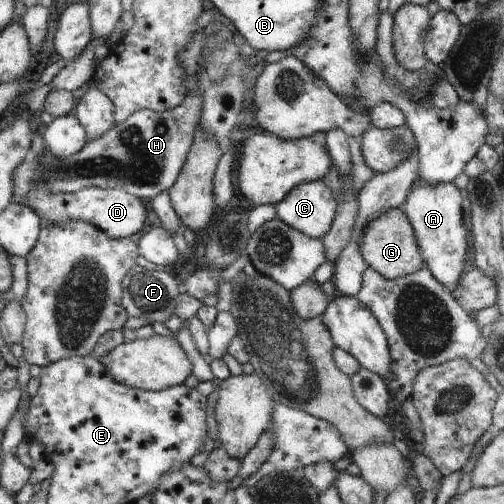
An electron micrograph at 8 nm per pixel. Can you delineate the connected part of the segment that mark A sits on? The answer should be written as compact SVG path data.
M415 177L411 182L405 202L398 206L405 214L415 235L419 248L419 256L431 276L449 292L459 284L463 276L463 266L467 259L467 232L463 228L461 216L461 196L453 182L443 182L435 186L427 186L417 182Z

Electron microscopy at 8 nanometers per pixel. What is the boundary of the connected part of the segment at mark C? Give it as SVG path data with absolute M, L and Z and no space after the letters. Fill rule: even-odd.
M322 180L303 182L292 188L281 202L273 205L275 217L289 228L321 238L333 222L336 197Z

